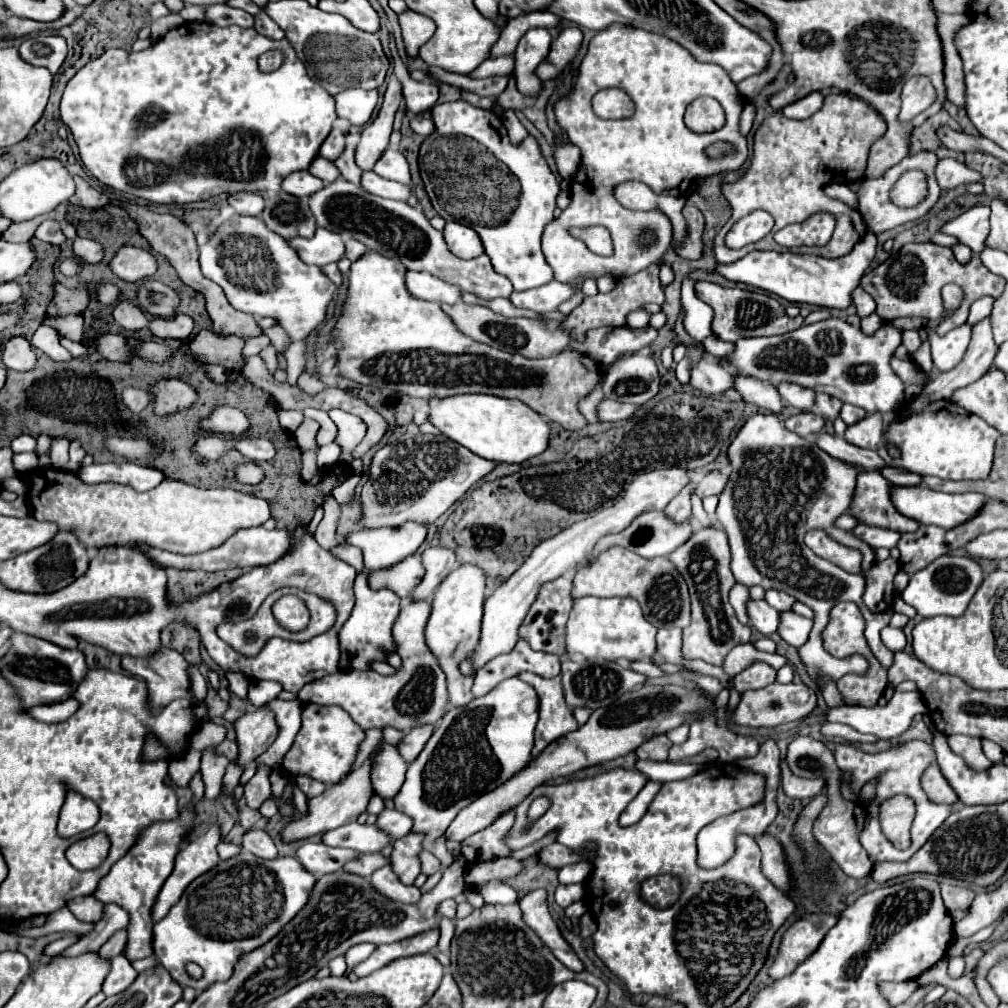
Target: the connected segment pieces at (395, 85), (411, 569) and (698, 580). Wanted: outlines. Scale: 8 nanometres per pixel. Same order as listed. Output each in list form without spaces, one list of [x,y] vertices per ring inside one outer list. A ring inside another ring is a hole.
[[[392,78],[392,80],[388,80],[388,88],[384,94],[384,102],[382,102],[378,118],[372,124],[368,124],[368,128],[362,130],[362,138],[356,148],[356,164],[362,170],[372,170],[374,162],[386,150],[388,138],[392,134],[394,114],[396,114],[400,102],[402,102],[402,84],[400,84],[400,80]]]
[[[408,556],[390,568],[372,570],[368,574],[368,586],[372,590],[390,588],[400,598],[408,598],[410,590],[418,584],[418,578],[422,578],[422,562],[418,556]]]
[[[720,526],[702,528],[692,534],[690,542],[674,550],[674,554],[670,554],[670,560],[686,580],[692,600],[692,622],[688,628],[684,628],[682,652],[686,658],[700,658],[704,662],[722,666],[726,654],[734,646],[746,644],[752,632],[750,626],[744,626],[736,620],[736,614],[728,602],[728,590],[736,580],[730,570],[730,548],[726,532]],[[710,620],[714,620],[714,624]]]

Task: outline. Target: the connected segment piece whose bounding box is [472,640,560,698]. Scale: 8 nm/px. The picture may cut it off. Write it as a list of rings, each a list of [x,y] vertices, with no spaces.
[[[520,640],[510,654],[496,656],[478,670],[472,694],[476,698],[484,696],[494,690],[502,680],[518,676],[520,672],[534,672],[542,678],[554,678],[560,674],[560,658],[546,652],[530,650],[530,646]]]

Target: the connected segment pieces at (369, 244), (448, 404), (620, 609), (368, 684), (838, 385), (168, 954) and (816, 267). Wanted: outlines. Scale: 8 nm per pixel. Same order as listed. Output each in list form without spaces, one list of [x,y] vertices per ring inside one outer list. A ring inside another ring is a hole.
[[[338,178],[330,186],[314,194],[314,198],[310,198],[310,210],[320,228],[332,230],[344,240],[358,240],[368,250],[374,250],[386,258],[398,258],[406,270],[430,272],[482,300],[510,298],[510,294],[514,292],[508,278],[494,274],[486,256],[478,256],[474,260],[454,258],[454,254],[450,254],[450,250],[446,248],[442,234],[430,226],[422,210],[412,208],[406,202],[372,196],[370,192],[346,182],[344,178]]]
[[[456,394],[432,400],[428,420],[450,440],[494,462],[520,464],[532,456],[538,456],[548,446],[548,420],[520,400],[490,394]]]
[[[576,598],[566,622],[566,657],[570,660],[650,660],[656,654],[656,628],[644,618],[634,598]]]
[[[404,602],[400,614],[394,622],[392,636],[396,642],[396,652],[402,658],[402,666],[392,676],[380,676],[372,670],[338,670],[326,678],[314,680],[306,684],[298,698],[302,702],[318,702],[318,704],[336,704],[342,706],[354,722],[366,728],[382,728],[394,726],[396,730],[410,730],[416,726],[438,724],[446,714],[448,706],[448,690],[446,678],[434,656],[426,648],[424,642],[424,626],[430,614],[430,602]]]
[[[828,318],[782,336],[738,340],[736,350],[726,356],[726,360],[732,362],[738,372],[774,386],[786,380],[816,392],[826,392],[866,412],[888,414],[898,410],[898,402],[904,402],[904,382],[890,368],[894,344],[900,344],[900,330],[890,324],[880,326],[868,336],[846,320]]]
[[[242,850],[230,860],[220,860],[218,866],[186,886],[180,900],[154,926],[154,954],[178,984],[202,992],[210,982],[230,978],[234,962],[244,952],[278,934],[304,906],[314,882],[316,878],[302,870],[296,858],[264,860]],[[196,924],[202,924],[202,930]],[[188,962],[202,968],[202,978],[196,980],[186,972]]]
[[[868,236],[854,246],[854,250],[842,258],[822,258],[812,254],[794,254],[794,252],[774,252],[774,250],[754,250],[744,258],[732,264],[718,264],[716,274],[724,276],[730,282],[742,282],[770,294],[776,294],[788,302],[804,302],[826,308],[848,308],[852,304],[852,290],[860,284],[862,274],[870,266],[876,254],[876,236]]]

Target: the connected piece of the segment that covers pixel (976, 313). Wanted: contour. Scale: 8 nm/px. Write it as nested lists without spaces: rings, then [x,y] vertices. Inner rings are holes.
[[[984,296],[976,300],[969,309],[967,322],[973,326],[980,320],[983,320],[991,314],[995,299],[989,296]]]

